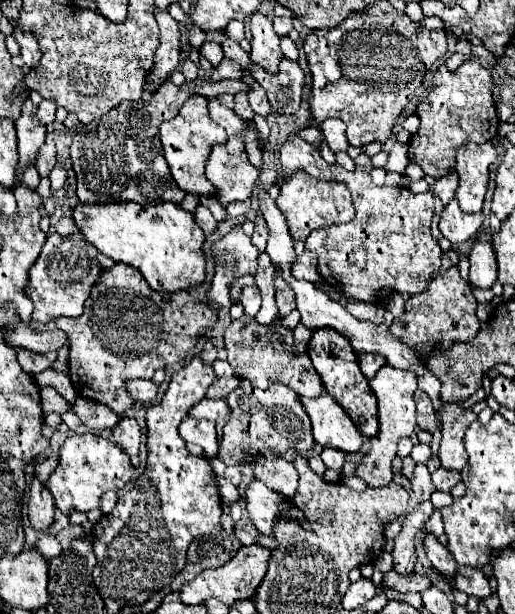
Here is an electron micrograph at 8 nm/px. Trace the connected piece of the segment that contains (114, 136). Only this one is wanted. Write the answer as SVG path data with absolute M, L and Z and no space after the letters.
M194 79L186 81L182 87L176 87L172 81L166 81L160 91L152 97L152 103L144 107L140 101L124 103L124 107L116 107L108 115L96 119L92 125L84 127L76 133L74 143L70 147L74 173L78 177L76 195L82 203L118 203L118 201L134 201L140 205L158 205L158 203L180 203L186 193L180 191L172 179L170 167L162 153L162 143L158 139L158 127L164 121L170 121L184 101L190 95L216 97L218 93L248 93L248 83L242 79L224 79L212 81Z

